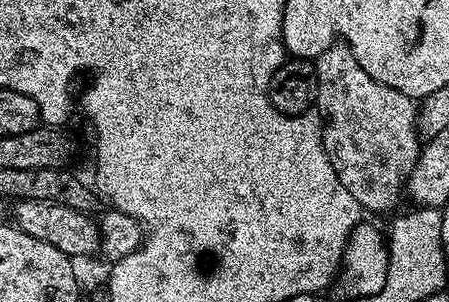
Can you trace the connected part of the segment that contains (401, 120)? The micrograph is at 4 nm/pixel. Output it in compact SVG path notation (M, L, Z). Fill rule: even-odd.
M333 43L329 45L327 49L322 51L320 57L315 58L314 64L316 67L316 104L314 109L322 122L326 155L334 167L338 179L342 179L342 187L346 187L346 191L350 191L350 195L354 195L354 199L358 199L358 203L361 204L361 207L371 213L384 215L387 209L392 209L399 203L400 193L402 197L408 184L408 177L416 165L416 160L420 157L422 138L418 132L417 102L411 97L402 95L402 91L394 91L394 87L386 87L382 83L378 83L378 79L366 75L366 71L362 71L362 63L358 63L358 59L352 54L352 49L349 45L343 43Z

